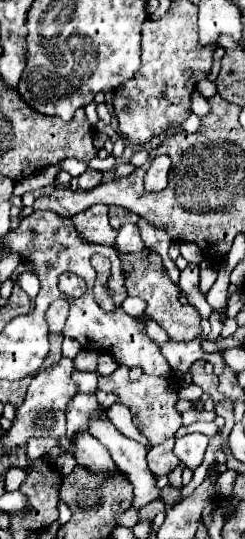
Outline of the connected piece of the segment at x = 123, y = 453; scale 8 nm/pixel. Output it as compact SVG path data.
M98 404L98 414L96 414L96 416L90 416L88 432L90 432L94 438L98 438L98 440L108 448L112 460L116 460L118 468L128 476L128 480L130 480L132 486L134 486L134 504L132 504L132 506L134 506L134 508L142 508L142 506L146 506L146 504L150 504L150 502L154 502L154 500L158 498L156 476L150 472L148 464L146 464L146 452L148 452L148 450L146 450L142 444L138 444L136 440L130 440L130 438L126 438L122 432L118 432L118 430L112 426L112 422L108 420L106 410L108 410L106 406Z

